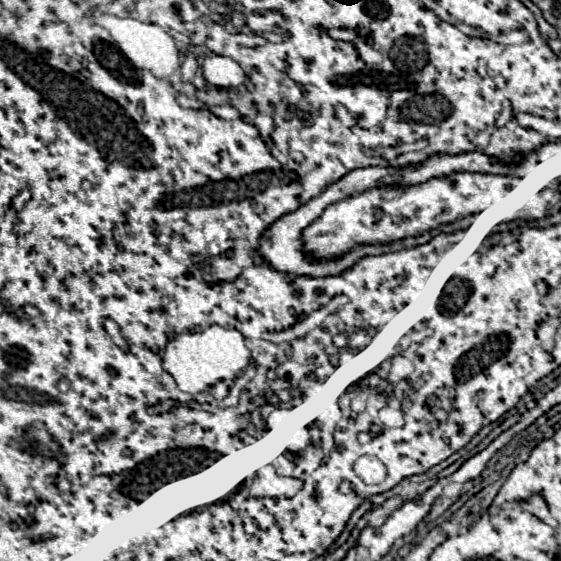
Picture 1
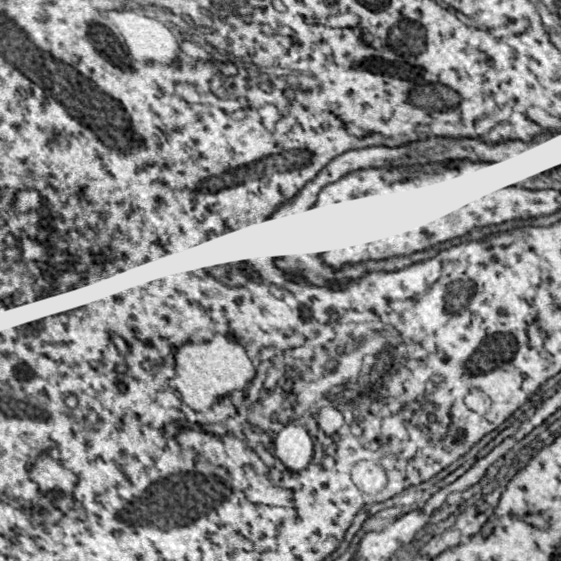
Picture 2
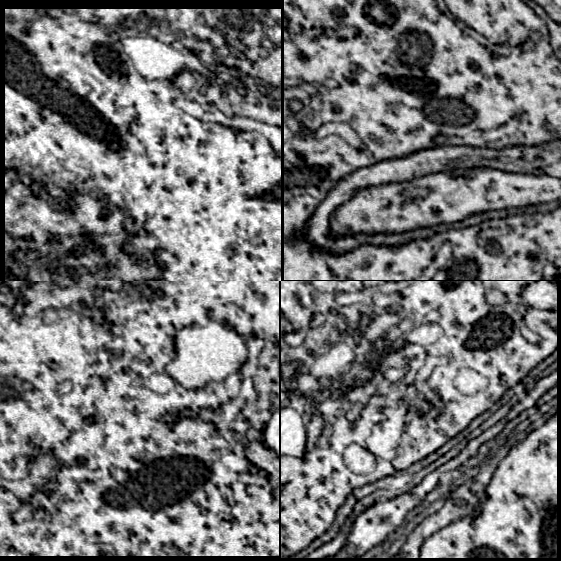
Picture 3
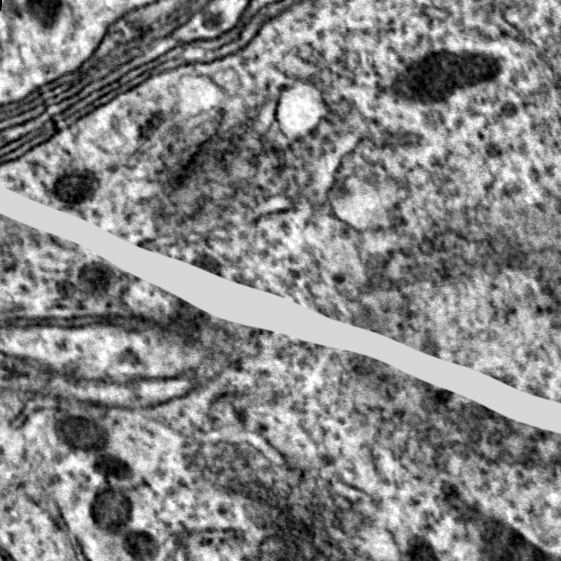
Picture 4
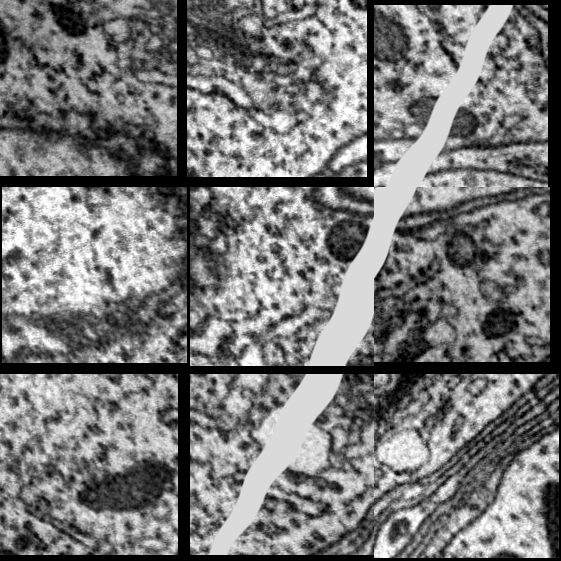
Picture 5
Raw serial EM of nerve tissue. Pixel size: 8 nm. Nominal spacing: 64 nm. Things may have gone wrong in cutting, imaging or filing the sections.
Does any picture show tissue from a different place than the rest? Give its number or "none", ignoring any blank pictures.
none

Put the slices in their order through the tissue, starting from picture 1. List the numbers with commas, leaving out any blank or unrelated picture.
1, 2, 3, 4, 5

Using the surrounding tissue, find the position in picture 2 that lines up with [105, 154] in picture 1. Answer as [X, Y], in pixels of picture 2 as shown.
[107, 150]

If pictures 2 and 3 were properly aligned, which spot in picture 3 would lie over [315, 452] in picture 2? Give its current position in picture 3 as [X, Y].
[305, 434]

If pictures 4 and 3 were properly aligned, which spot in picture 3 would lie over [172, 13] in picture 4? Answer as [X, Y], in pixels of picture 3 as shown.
[423, 520]

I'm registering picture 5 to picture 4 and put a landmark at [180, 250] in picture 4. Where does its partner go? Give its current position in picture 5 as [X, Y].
[391, 278]

